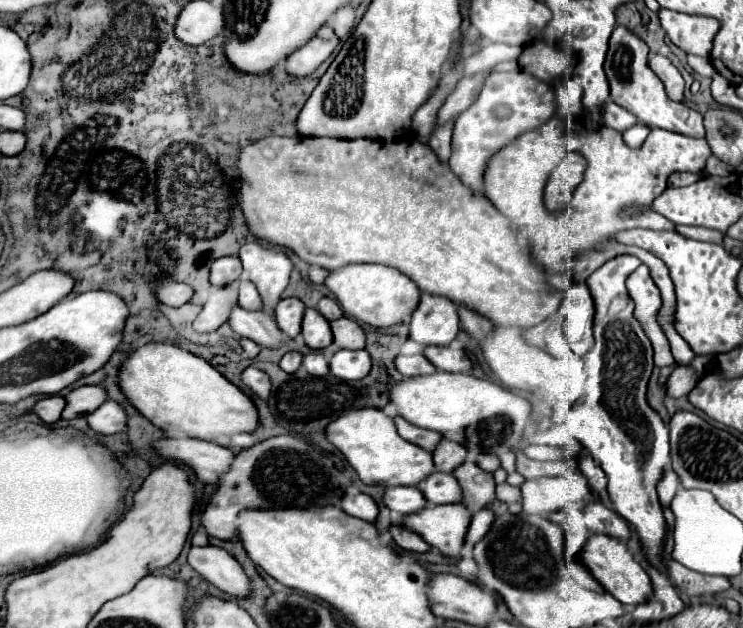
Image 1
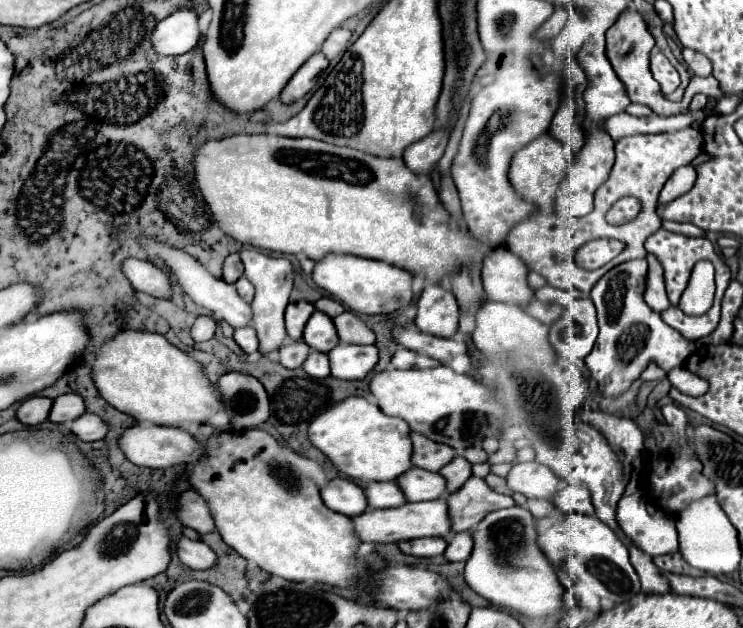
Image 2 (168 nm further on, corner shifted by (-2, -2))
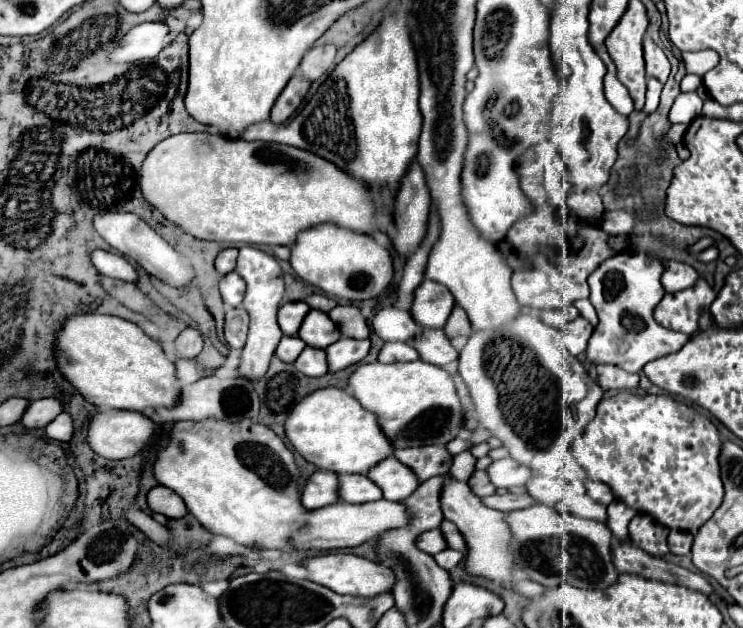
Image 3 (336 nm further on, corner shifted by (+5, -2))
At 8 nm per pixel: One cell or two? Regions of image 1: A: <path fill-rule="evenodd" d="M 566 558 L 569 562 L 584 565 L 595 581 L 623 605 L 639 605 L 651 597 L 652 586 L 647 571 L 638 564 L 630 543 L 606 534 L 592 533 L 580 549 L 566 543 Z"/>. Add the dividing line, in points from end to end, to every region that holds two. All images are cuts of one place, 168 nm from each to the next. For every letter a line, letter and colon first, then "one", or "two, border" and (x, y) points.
A: one

